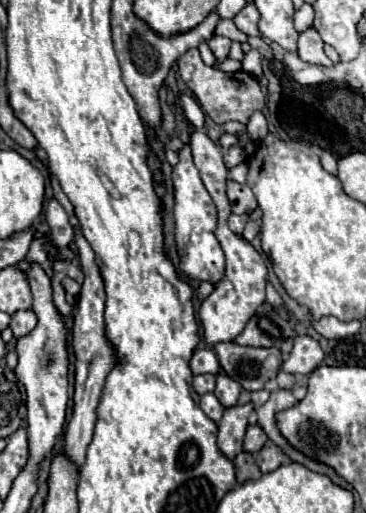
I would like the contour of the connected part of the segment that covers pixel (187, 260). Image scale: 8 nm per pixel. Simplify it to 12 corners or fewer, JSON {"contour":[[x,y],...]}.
{"contour":[[190,146],[172,170],[178,270],[224,276],[218,212]]}

